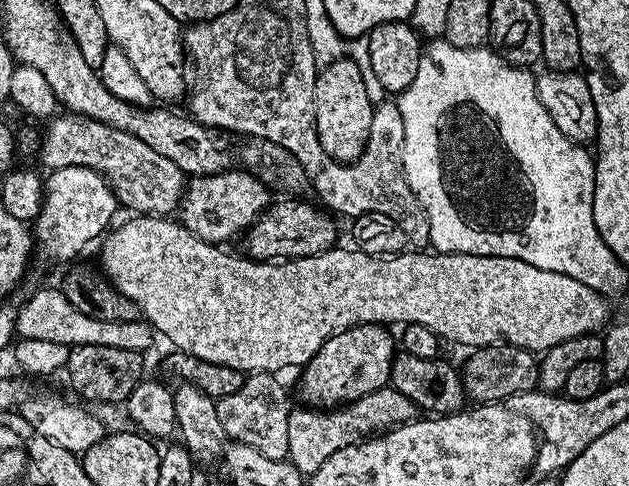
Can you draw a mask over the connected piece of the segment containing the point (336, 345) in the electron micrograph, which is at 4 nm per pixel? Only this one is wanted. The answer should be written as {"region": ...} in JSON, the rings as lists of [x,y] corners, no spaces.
{"region":[[[371,322],[341,330],[318,348],[318,352],[299,371],[300,394],[312,408],[339,408],[370,392],[389,385],[392,360],[398,353],[398,342],[384,324]]]}

